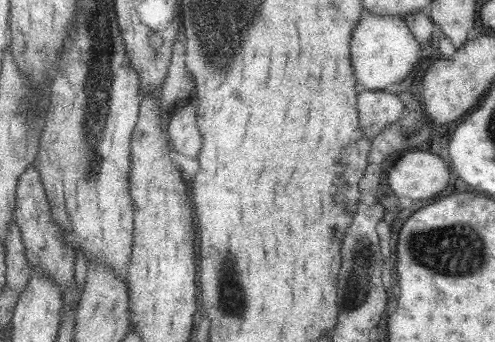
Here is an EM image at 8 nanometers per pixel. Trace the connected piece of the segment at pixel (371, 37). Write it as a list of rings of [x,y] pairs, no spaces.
[[[362,10],[349,42],[349,61],[355,75],[355,92],[382,91],[399,83],[409,74],[419,58],[419,41],[407,30],[402,17],[397,15],[373,15]]]

